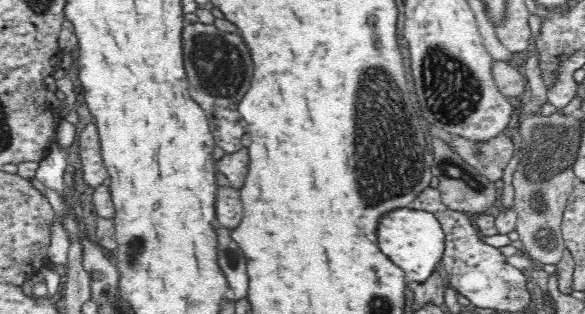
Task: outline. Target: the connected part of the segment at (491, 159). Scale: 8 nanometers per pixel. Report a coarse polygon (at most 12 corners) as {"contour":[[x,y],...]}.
{"contour":[[500,135],[486,143],[446,137],[490,182],[503,179],[514,145]]}

